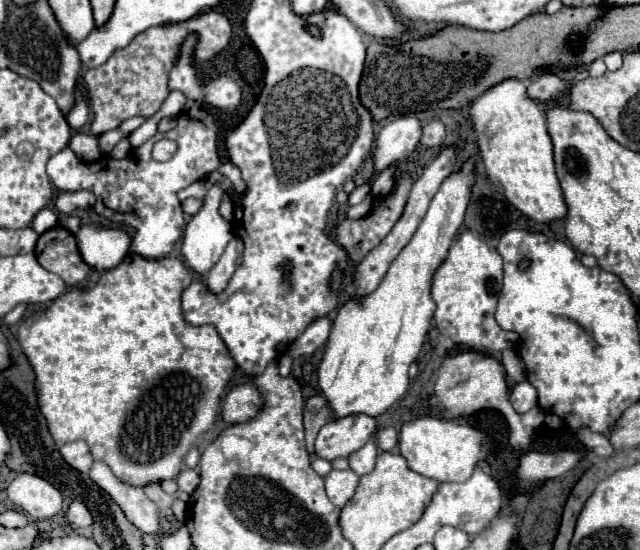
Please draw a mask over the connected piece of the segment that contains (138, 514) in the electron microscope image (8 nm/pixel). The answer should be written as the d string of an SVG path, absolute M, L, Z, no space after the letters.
M94 462L92 470L90 470L90 478L112 496L112 500L122 508L122 512L128 516L128 520L132 524L136 524L138 530L142 530L144 534L160 532L158 508L144 494L142 488L124 484L122 480L116 480L116 476L112 476L110 468L100 462Z

